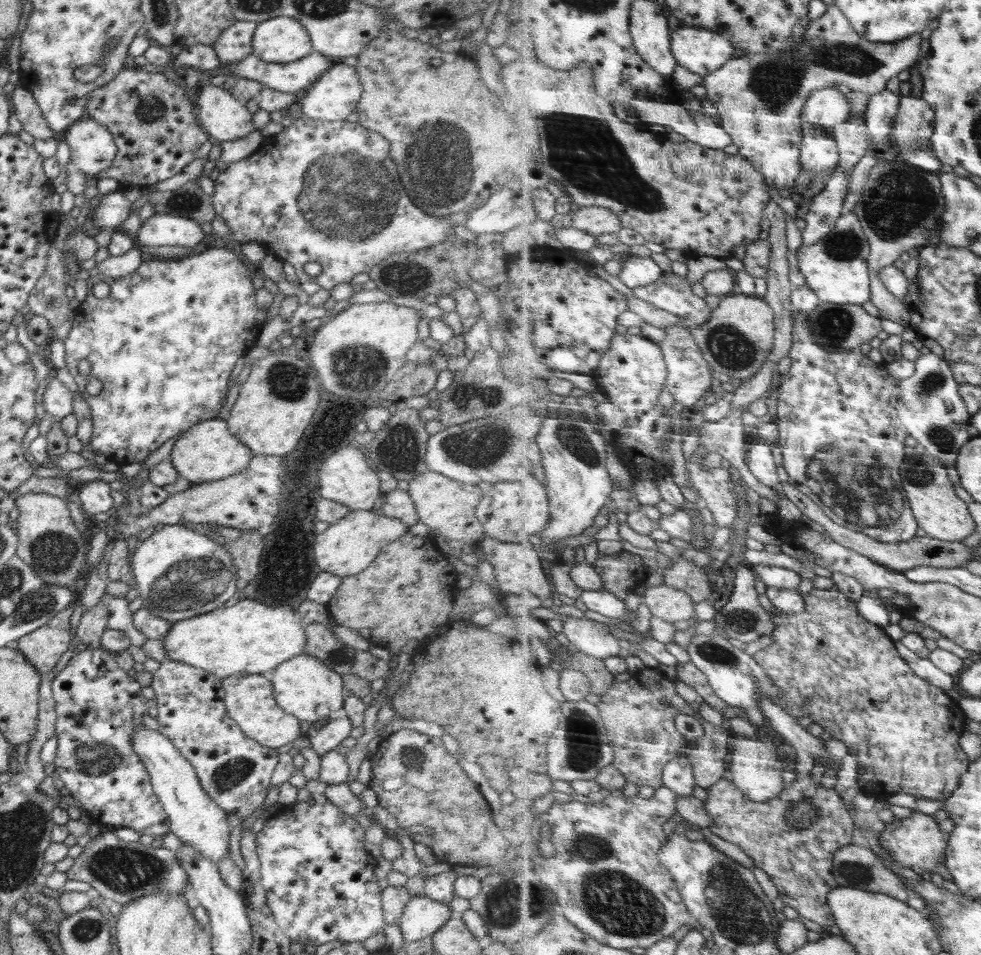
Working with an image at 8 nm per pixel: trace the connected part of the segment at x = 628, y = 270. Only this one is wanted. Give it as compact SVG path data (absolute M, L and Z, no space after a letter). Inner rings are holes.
M632 256L625 264L619 278L630 289L650 286L660 282L665 276L664 270L651 257Z

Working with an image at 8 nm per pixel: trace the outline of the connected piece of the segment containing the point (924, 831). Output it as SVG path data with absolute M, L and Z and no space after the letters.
M915 811L910 818L899 818L887 825L881 832L881 845L889 850L895 860L906 868L910 874L920 876L922 872L938 873L944 879L954 881L954 875L947 867L947 848L951 833L946 833L940 828L942 815L930 815Z

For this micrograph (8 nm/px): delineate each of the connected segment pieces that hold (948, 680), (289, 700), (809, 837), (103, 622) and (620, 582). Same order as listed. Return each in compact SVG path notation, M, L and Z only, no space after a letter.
M897 642L898 651L911 667L925 680L944 690L955 689L957 686L956 677L939 666L936 666L930 658L920 658L914 650L906 648L902 642Z
M305 653L278 664L267 678L272 683L278 706L298 720L306 720L311 724L327 718L328 712L340 710L348 696L342 676L335 669L324 666L314 656Z
M729 775L709 787L708 793L705 805L713 816L711 832L740 846L755 861L755 866L763 868L773 878L785 905L797 910L803 919L820 924L824 934L836 926L837 918L829 904L830 893L841 886L833 875L834 861L841 848L852 845L855 837L855 814L846 804L846 798L842 798L842 790L826 788L811 775L806 778L798 776L793 783L786 785L780 796L768 802L758 802L740 789Z
M103 602L95 604L92 609L84 612L80 626L76 630L78 642L88 645L91 649L99 649L102 634L108 630L108 620L110 620L110 611Z
M624 549L614 555L598 557L594 565L604 579L603 589L620 598L625 599L630 592L644 590L648 580L646 573L649 572L649 568L645 566L643 556Z

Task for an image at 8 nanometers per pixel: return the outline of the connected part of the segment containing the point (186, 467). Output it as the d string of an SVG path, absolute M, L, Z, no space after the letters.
M204 420L180 434L171 452L172 466L191 484L210 482L242 472L252 460L252 451L228 430L226 420Z

